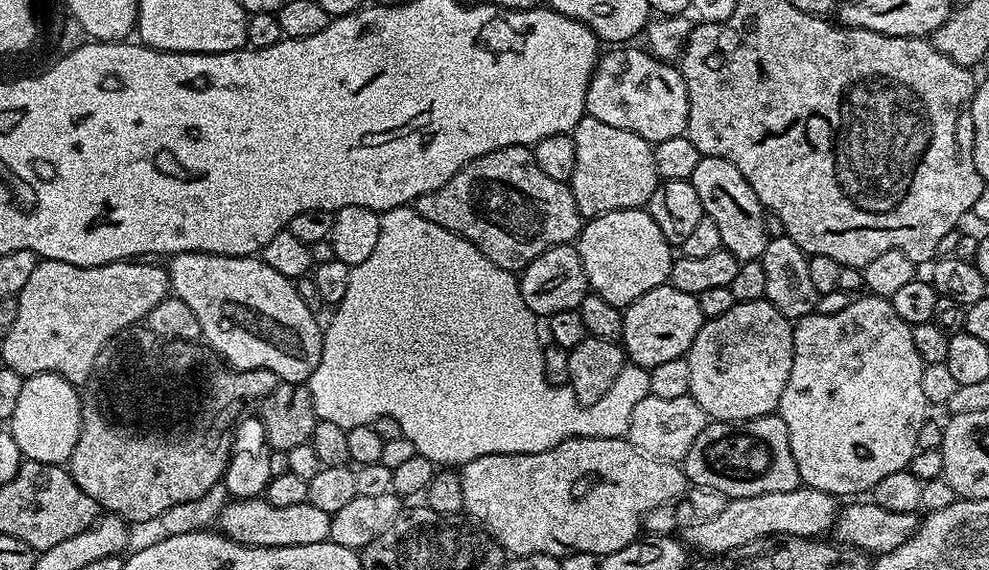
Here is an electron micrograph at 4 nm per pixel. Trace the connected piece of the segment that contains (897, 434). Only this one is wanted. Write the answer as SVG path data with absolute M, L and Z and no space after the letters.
M864 294L853 299L851 304L836 314L815 313L811 316L803 316L802 319L795 321L792 337L794 338L794 358L790 366L790 378L786 382L786 390L782 390L778 415L782 418L782 422L786 422L786 434L790 434L790 454L794 454L801 485L837 498L843 498L843 496L848 496L844 498L856 498L859 497L856 496L859 492L871 493L872 488L878 486L878 482L882 482L882 478L895 472L905 471L920 448L918 430L922 430L925 420L929 419L930 405L926 394L922 394L924 363L918 350L914 350L912 325L902 322L902 318L894 314L891 299Z

